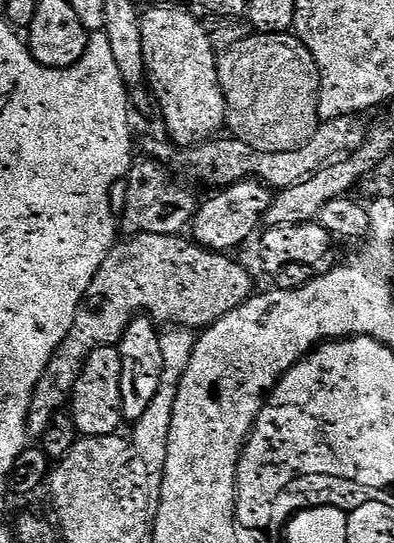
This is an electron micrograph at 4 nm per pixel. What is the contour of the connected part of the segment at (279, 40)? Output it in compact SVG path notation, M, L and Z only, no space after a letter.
M283 34L246 35L243 42L220 53L217 73L225 99L225 123L232 139L247 142L251 150L263 150L267 154L279 154L283 150L299 150L303 142L311 142L321 125L321 75L313 52L296 36Z

